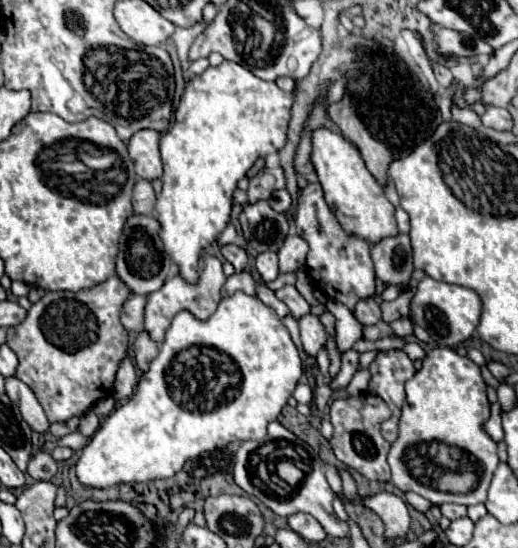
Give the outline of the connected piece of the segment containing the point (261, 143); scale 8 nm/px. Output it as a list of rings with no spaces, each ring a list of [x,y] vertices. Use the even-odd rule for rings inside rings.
[[[224,61],[218,67],[208,67],[202,75],[196,75],[184,91],[184,97],[174,113],[174,125],[160,139],[160,155],[164,165],[162,193],[156,201],[154,213],[160,223],[160,239],[176,263],[178,275],[186,283],[198,283],[198,261],[202,253],[218,241],[220,233],[230,221],[234,189],[246,171],[254,165],[258,157],[278,151],[286,143],[286,131],[290,121],[290,109],[294,95],[282,91],[276,83],[268,83],[252,75],[238,63]]]

